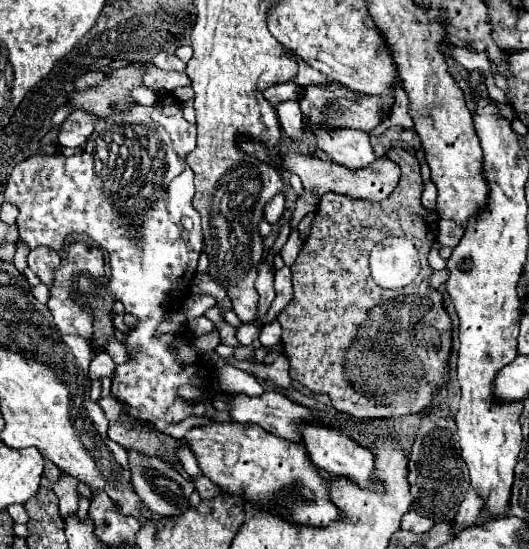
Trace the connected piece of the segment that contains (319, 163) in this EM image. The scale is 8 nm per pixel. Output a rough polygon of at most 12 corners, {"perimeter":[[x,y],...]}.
{"perimeter":[[287,153],[281,171],[303,189],[383,201],[399,183],[399,165],[381,157],[349,169],[313,155]]}

